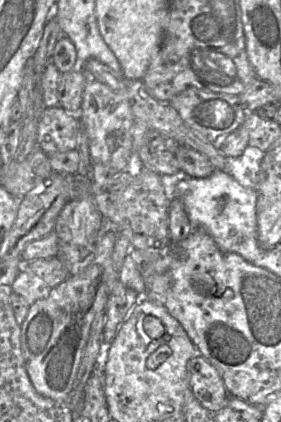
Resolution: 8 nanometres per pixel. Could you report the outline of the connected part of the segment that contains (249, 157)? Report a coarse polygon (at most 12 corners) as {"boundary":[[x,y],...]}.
{"boundary":[[248,145],[240,157],[226,157],[226,172],[256,189],[263,154]]}

